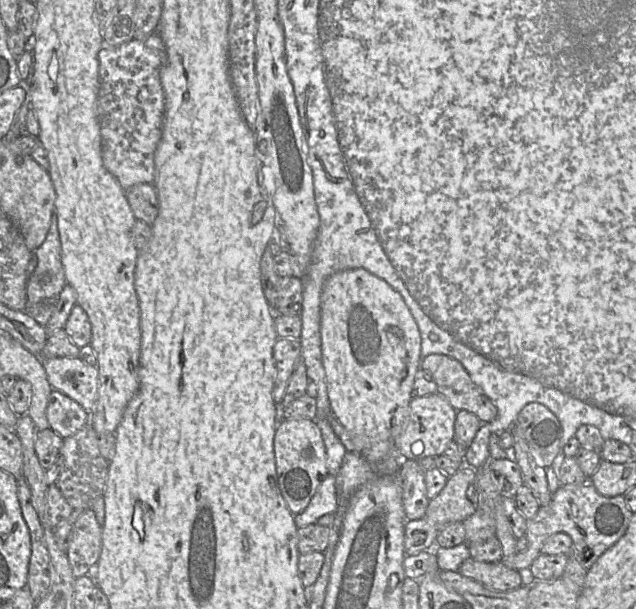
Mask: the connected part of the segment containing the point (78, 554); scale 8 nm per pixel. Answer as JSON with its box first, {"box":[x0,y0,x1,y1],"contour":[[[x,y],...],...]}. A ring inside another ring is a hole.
{"box":[68,509,102,578],"contour":[[[85,509],[73,523],[68,559],[76,578],[90,575],[102,550],[102,528],[94,510]]]}

